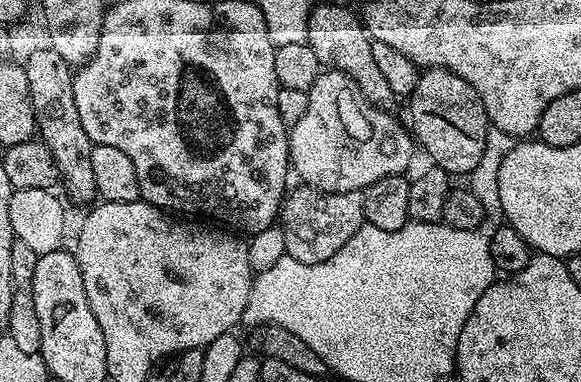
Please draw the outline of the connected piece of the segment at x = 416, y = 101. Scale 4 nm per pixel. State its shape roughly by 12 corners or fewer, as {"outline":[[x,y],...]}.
{"outline":[[444,68],[421,73],[410,130],[450,176],[468,176],[490,129],[482,100]]}

